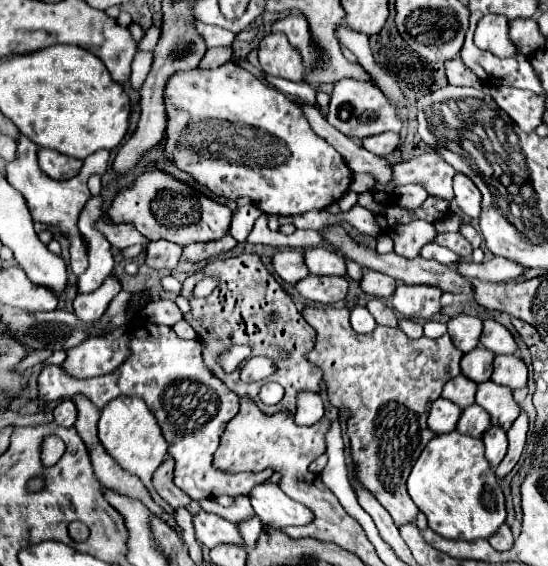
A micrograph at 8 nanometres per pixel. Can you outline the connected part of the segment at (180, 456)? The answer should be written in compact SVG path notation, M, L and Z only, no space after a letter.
M145 323L139 329L135 329L135 335L131 339L131 357L113 373L109 375L101 375L101 377L89 377L83 379L81 383L75 383L75 377L71 377L67 371L61 369L61 365L47 365L41 375L39 375L39 397L45 401L59 401L63 397L71 397L71 395L85 395L89 397L99 409L103 409L111 399L119 397L119 395L135 395L141 397L147 407L153 411L153 415L157 417L157 423L163 431L165 441L169 443L169 455L175 459L175 483L191 497L191 499L217 499L221 495L249 495L249 491L257 485L267 481L275 471L273 469L265 469L259 473L223 473L221 469L213 467L213 453L219 447L219 437L227 425L229 419L233 419L239 411L239 397L227 389L227 385L213 375L211 369L207 369L207 365L203 363L203 353L201 353L201 345L199 341L185 341L179 339L171 327L165 325L153 325L153 323Z

